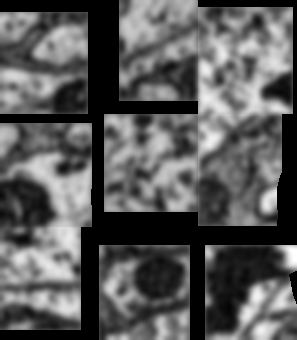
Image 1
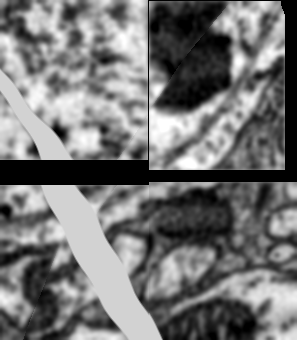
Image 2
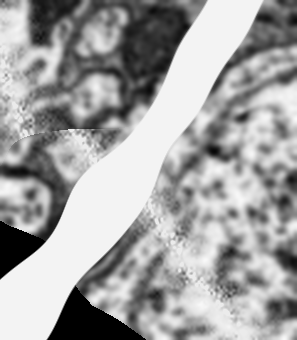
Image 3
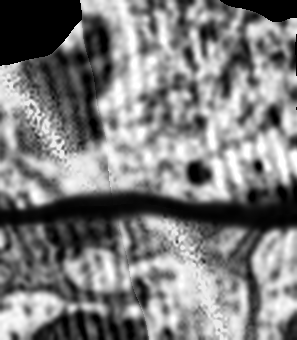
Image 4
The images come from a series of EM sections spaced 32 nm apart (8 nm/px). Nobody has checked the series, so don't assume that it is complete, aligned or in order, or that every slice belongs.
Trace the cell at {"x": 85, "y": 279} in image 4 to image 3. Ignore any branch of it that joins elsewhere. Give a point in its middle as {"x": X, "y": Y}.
{"x": 101, "y": 33}

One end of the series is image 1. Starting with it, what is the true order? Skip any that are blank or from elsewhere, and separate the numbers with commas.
1, 3, 2, 4

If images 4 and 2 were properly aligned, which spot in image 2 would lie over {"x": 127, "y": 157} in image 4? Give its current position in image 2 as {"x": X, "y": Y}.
{"x": 136, "y": 111}

